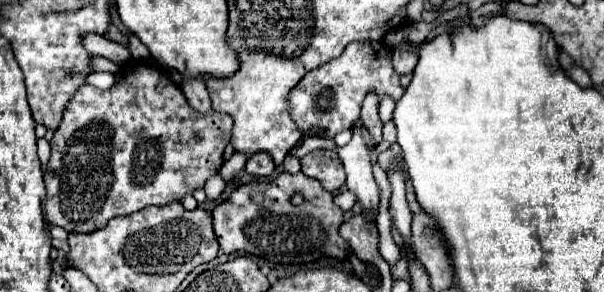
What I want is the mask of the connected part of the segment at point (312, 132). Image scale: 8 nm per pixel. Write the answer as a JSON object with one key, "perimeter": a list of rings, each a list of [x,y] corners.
{"perimeter":[[[351,42],[343,54],[315,72],[307,72],[301,82],[289,92],[289,114],[301,128],[303,136],[335,138],[335,134],[349,130],[359,118],[363,96],[375,90],[379,98],[389,94],[393,100],[403,96],[399,76],[391,68],[391,50],[383,42]]]}

